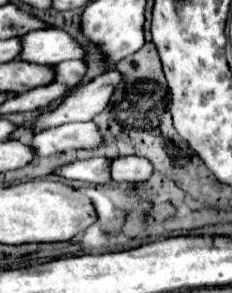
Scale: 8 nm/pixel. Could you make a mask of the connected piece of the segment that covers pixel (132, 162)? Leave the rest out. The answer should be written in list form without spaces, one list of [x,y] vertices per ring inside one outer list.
[[[125,156],[125,158],[113,160],[111,174],[121,174],[121,176],[113,176],[115,182],[137,184],[137,182],[145,182],[151,178],[153,166],[149,160],[145,160],[141,156]]]

